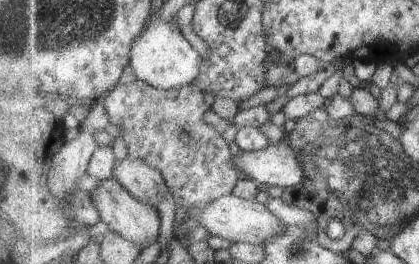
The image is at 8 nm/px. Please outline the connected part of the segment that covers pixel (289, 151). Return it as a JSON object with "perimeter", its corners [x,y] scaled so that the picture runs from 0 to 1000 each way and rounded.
{"perimeter":[[[680,496],[659,545],[606,576],[573,564],[558,606],[573,652],[640,705],[714,708],[733,663],[723,614],[697,553],[695,504]]]}

